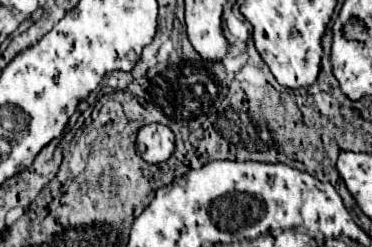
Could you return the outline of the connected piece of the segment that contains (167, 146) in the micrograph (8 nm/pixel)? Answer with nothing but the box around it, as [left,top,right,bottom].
[137,124,175,164]

